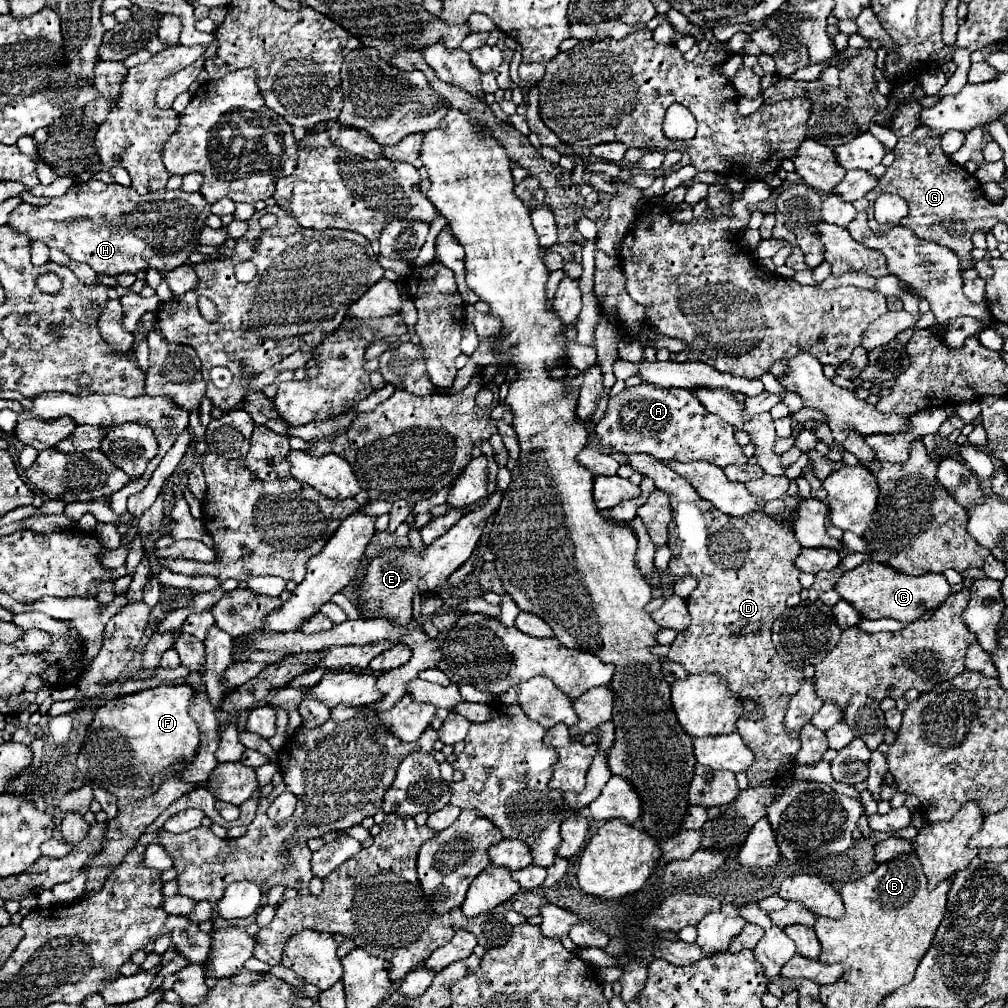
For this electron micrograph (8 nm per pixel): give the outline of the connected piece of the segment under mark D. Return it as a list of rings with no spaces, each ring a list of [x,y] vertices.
[[[626,455],[628,465],[650,477],[660,491],[666,491],[670,495],[672,505],[672,521],[668,527],[668,547],[670,547],[670,563],[668,573],[676,579],[692,575],[698,579],[696,591],[686,599],[686,607],[690,613],[690,625],[676,635],[676,639],[670,645],[668,659],[680,663],[688,675],[702,675],[702,673],[714,673],[720,675],[726,683],[726,687],[736,693],[742,701],[752,699],[756,705],[762,703],[762,709],[756,707],[754,713],[744,713],[742,719],[738,719],[738,733],[742,741],[750,747],[754,753],[754,763],[748,767],[746,775],[750,779],[752,787],[758,787],[760,783],[768,779],[778,779],[778,765],[790,763],[792,755],[798,753],[800,741],[790,739],[784,731],[782,719],[788,707],[788,701],[792,693],[798,691],[804,683],[804,675],[800,669],[790,669],[782,663],[778,657],[772,639],[770,639],[770,627],[780,617],[780,613],[786,607],[786,599],[792,593],[800,593],[802,585],[798,581],[800,569],[794,567],[796,553],[802,549],[800,543],[794,539],[794,533],[790,527],[776,523],[770,515],[744,515],[744,517],[728,517],[720,513],[710,501],[704,501],[698,497],[698,493],[690,487],[686,479],[676,475],[670,467],[666,467],[662,461],[656,461],[652,455]]]

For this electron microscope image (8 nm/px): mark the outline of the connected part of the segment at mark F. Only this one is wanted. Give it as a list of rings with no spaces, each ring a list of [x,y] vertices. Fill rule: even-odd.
[[[158,685],[158,687],[150,687],[132,695],[122,695],[122,697],[114,697],[110,701],[104,703],[104,707],[96,709],[94,713],[94,721],[90,725],[90,737],[86,737],[82,751],[78,755],[78,769],[82,771],[82,775],[94,785],[94,787],[104,787],[106,791],[118,795],[118,815],[114,819],[108,821],[106,827],[106,841],[102,845],[102,851],[96,853],[96,857],[92,857],[88,861],[88,873],[86,873],[86,895],[92,895],[92,891],[100,891],[100,887],[104,887],[104,879],[106,875],[110,875],[112,867],[116,867],[116,863],[124,861],[124,855],[136,845],[136,841],[140,839],[140,835],[144,833],[144,829],[176,799],[180,799],[182,795],[186,795],[188,791],[195,788],[193,784],[184,783],[180,779],[182,772],[173,774],[166,778],[158,788],[158,791],[152,791],[152,777],[162,771],[168,769],[172,763],[186,759],[190,761],[192,755],[196,753],[198,745],[200,745],[200,733],[198,733],[198,725],[196,721],[188,715],[188,707],[192,703],[192,689],[188,685]]]

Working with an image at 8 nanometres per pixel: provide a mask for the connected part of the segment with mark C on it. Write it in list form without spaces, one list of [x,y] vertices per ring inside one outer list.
[[[864,561],[856,569],[850,569],[838,579],[834,589],[842,595],[844,601],[854,605],[862,617],[866,619],[892,617],[902,623],[916,621],[924,611],[938,607],[950,595],[950,585],[946,577],[940,573],[910,577],[876,561]]]

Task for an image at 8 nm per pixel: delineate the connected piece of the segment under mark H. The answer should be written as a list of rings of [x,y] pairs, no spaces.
[[[88,181],[72,185],[62,197],[44,207],[20,203],[8,225],[34,241],[56,247],[74,261],[88,263],[102,275],[138,273],[150,265],[160,273],[168,273],[184,265],[190,253],[198,249],[198,235],[208,215],[210,205],[200,193],[160,189],[140,197],[132,187]]]

